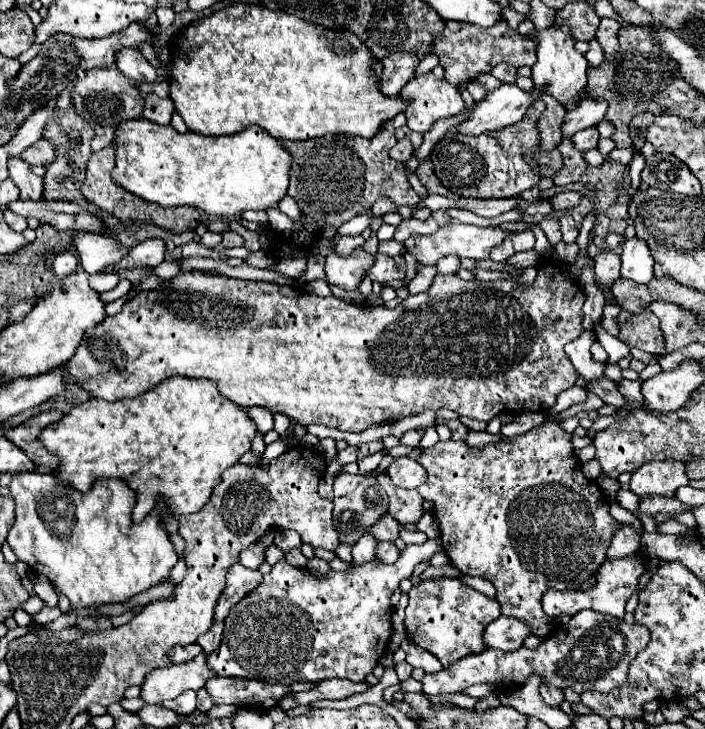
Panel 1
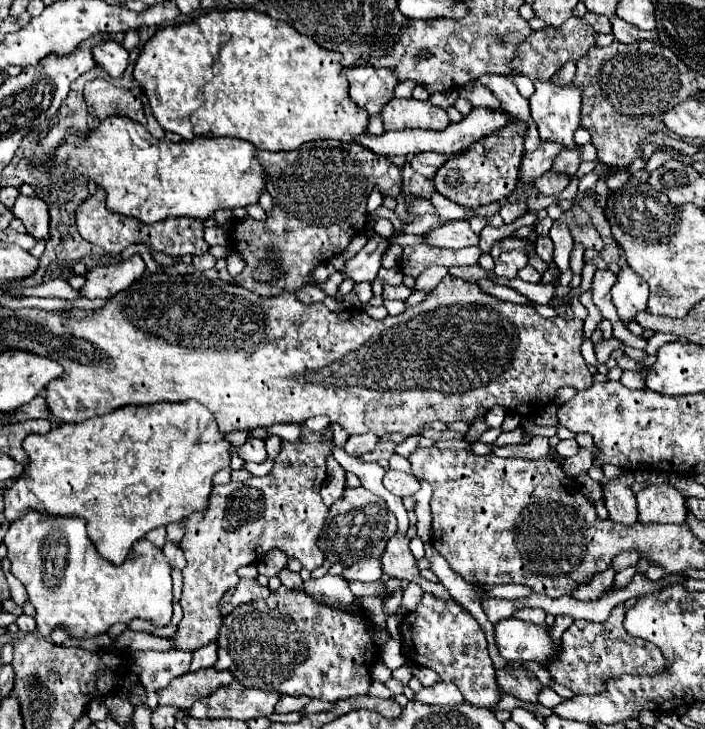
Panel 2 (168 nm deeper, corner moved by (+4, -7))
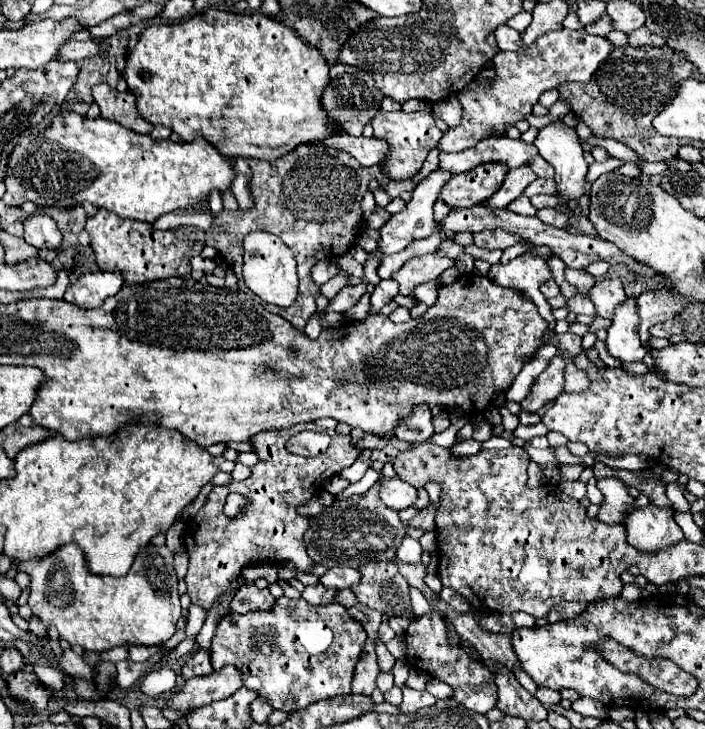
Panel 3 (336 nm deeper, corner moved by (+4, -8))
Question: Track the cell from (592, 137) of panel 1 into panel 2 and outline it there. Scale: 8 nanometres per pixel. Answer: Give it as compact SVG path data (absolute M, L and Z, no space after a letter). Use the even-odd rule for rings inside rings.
M576 147L576 151L560 151L558 157L554 159L554 165L552 165L552 171L560 171L560 173L566 173L566 175L574 175L578 171L582 163L582 155L580 155L580 147Z

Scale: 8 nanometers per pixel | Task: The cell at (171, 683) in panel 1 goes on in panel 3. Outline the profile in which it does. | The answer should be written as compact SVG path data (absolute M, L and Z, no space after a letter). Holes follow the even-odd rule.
M224 666L222 670L212 672L208 676L190 678L184 684L184 690L176 692L168 704L176 710L188 712L192 708L200 708L232 696L240 686L242 686L240 670L234 666Z

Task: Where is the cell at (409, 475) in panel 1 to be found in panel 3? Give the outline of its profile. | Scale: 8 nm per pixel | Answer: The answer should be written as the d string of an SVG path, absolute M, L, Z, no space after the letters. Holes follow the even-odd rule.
M398 476L394 478L386 478L380 486L380 492L378 492L380 500L392 508L392 510L404 510L404 508L410 508L416 504L416 488L404 480L400 480Z

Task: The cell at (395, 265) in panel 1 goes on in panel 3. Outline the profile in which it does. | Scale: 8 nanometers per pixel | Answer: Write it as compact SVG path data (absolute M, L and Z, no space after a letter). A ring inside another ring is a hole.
M382 280L376 290L372 292L372 298L370 298L370 314L378 314L380 308L388 302L394 300L394 296L398 294L398 284L394 280Z

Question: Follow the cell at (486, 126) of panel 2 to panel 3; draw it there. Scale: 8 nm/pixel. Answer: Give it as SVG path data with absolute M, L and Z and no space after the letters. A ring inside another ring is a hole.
M332 134L316 144L348 152L352 158L356 158L364 166L382 164L386 154L388 154L388 144L384 140L364 138L364 136L356 138L356 136L348 136L348 134Z

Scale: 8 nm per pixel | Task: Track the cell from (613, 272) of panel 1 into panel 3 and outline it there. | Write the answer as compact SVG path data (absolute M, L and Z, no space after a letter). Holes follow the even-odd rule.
M618 278L596 282L594 288L590 290L590 300L592 300L594 308L596 308L596 316L612 320L614 310L626 300L622 282Z

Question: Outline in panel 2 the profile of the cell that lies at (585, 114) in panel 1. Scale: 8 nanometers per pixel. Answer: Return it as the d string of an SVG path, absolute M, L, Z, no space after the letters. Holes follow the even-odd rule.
M540 143L540 147L532 153L524 153L520 175L522 175L522 185L536 181L544 171L552 167L552 159L560 153L562 147L556 147L556 143Z

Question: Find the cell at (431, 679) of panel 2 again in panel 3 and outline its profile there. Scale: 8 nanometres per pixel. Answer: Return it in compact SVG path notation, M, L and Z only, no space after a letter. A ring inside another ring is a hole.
M432 678L432 680L428 682L426 690L428 690L428 692L430 692L432 696L440 698L440 700L446 700L446 698L452 698L452 688L450 688L448 684L444 684L444 682L440 682L440 680L436 680L436 678Z

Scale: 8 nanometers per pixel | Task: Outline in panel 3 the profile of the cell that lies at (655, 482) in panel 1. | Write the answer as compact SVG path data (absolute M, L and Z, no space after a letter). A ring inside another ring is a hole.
M650 504L626 518L626 540L640 552L658 552L682 538L684 534L674 522L672 508L654 508Z

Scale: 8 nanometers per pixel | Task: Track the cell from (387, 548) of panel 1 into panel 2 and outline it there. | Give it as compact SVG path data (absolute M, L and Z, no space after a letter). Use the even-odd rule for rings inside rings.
M366 557L360 559L358 563L354 563L352 567L348 567L342 575L346 581L378 581L382 577L382 567L380 567L380 559L376 557Z

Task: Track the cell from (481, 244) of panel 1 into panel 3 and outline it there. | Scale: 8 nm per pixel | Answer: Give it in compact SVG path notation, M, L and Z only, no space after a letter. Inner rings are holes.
M426 254L420 258L408 260L392 278L400 284L402 296L412 296L412 292L418 284L436 280L452 264L454 264L452 258L444 258L438 254Z

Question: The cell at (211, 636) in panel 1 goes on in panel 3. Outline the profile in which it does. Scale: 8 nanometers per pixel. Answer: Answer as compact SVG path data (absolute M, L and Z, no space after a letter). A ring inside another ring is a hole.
M196 650L186 660L186 664L182 666L182 672L180 672L180 676L184 680L190 680L194 676L206 676L206 674L212 674L212 664L210 664L210 652L208 650Z

